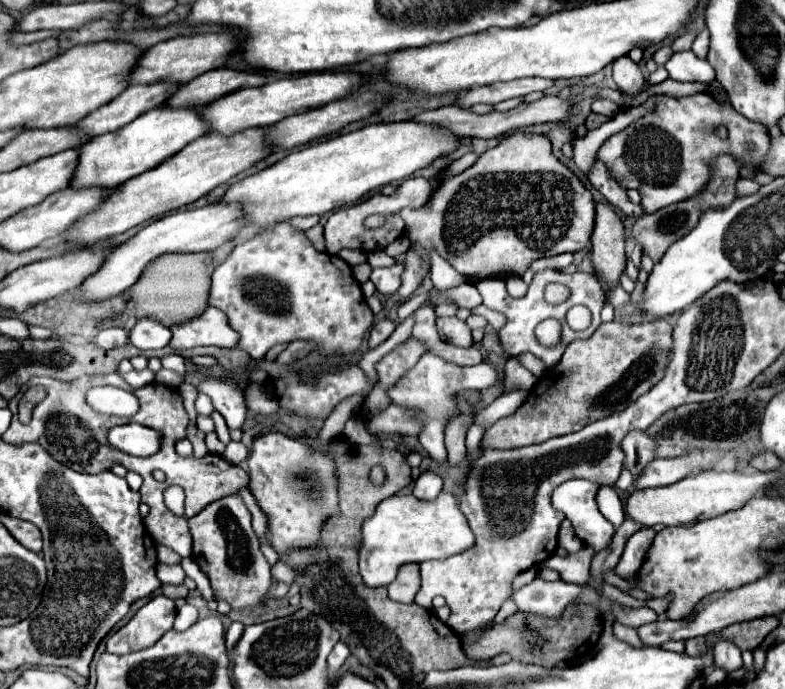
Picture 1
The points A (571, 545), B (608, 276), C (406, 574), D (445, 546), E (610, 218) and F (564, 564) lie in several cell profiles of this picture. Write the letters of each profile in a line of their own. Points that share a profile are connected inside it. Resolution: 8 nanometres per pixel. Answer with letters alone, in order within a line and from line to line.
A
B E
C
D
F

